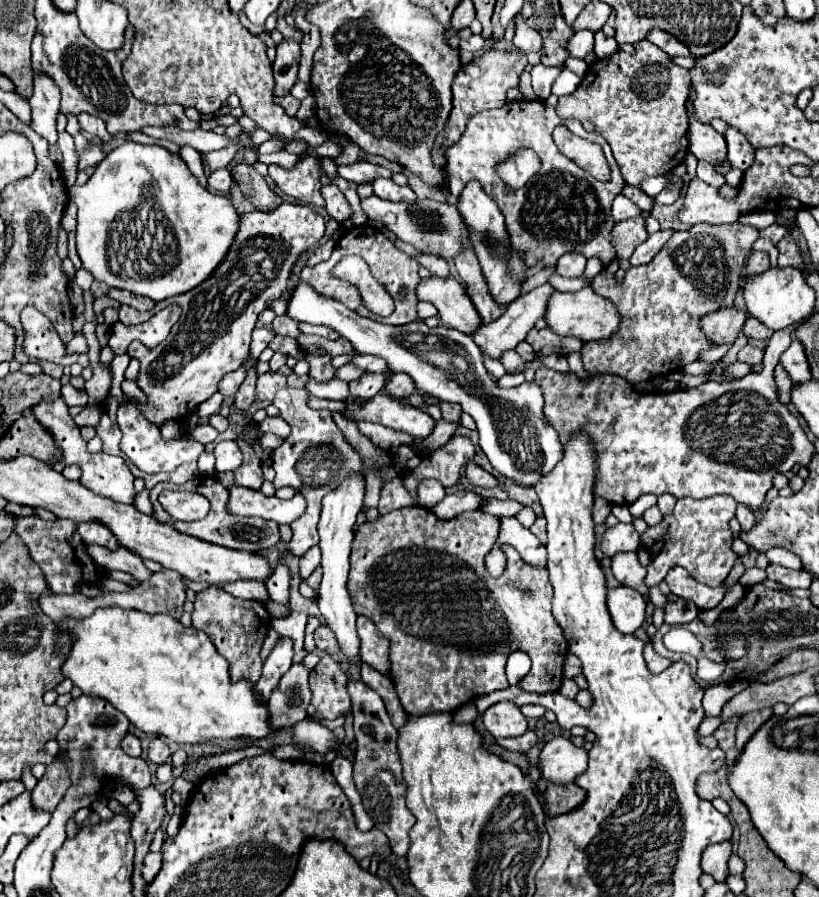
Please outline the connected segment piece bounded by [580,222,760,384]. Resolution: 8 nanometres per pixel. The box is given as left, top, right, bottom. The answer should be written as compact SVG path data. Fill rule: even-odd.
M740 222L722 224L722 226L696 224L688 230L674 232L650 264L632 266L622 282L618 282L614 274L600 272L592 282L592 290L614 302L622 318L622 328L618 328L618 334L614 338L606 338L602 342L586 342L582 346L580 354L584 368L590 374L614 374L626 378L630 384L638 384L638 382L654 380L658 376L666 376L670 372L680 370L684 364L694 362L702 350L714 346L714 342L710 342L702 334L698 320L710 310L718 310L734 304L734 296L740 284L740 274L746 256L750 254L750 246L758 236L760 234L754 226Z

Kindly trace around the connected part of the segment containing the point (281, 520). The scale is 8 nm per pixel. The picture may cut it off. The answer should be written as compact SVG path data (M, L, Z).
M232 486L226 510L238 516L258 516L264 520L274 520L278 524L290 524L306 510L306 500L302 494L294 494L290 500L278 500L276 496L264 496L260 490L248 490Z

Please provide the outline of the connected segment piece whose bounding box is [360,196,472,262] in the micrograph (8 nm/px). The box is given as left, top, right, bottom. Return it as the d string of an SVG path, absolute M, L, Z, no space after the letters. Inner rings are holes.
M378 196L362 198L360 204L362 204L362 212L370 220L384 224L400 240L414 244L424 254L434 254L434 256L440 256L440 258L452 262L454 256L458 256L458 252L464 250L464 246L472 244L460 212L452 204L442 204L442 202L434 202L434 200L416 200L412 204L410 202L390 202L390 200L382 200Z

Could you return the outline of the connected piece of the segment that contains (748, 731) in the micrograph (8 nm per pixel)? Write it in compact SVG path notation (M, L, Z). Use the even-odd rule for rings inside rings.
M764 708L764 710L742 716L742 720L738 724L738 732L736 732L738 752L742 752L742 746L746 746L746 742L752 738L752 734L758 730L758 726L762 726L762 722L766 722L770 716L772 716L772 708Z

